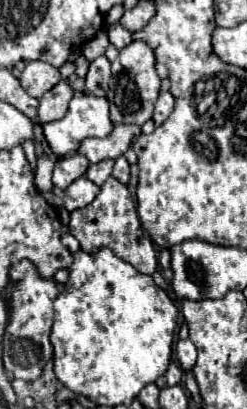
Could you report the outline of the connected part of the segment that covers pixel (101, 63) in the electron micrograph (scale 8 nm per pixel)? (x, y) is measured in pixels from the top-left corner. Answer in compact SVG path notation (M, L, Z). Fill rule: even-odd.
M102 55L90 63L90 71L86 75L86 89L92 95L104 97L108 81L110 81L110 61Z

